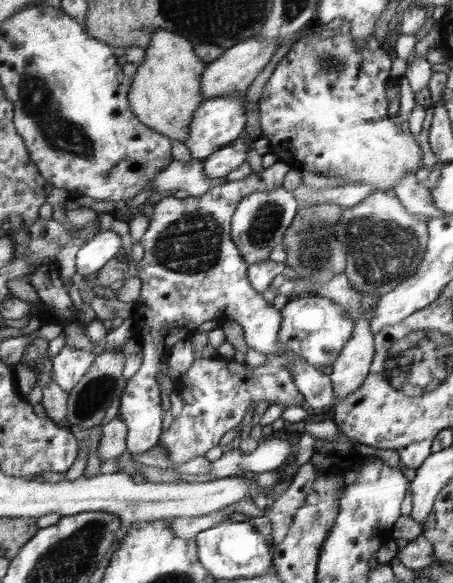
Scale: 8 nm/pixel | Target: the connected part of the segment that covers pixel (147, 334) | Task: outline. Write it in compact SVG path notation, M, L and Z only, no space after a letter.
M276 161L272 166L263 168L260 173L252 172L243 180L235 182L226 181L224 184L210 188L200 197L189 196L185 199L174 197L174 194L162 198L154 203L152 217L148 227L139 243L144 248L143 258L138 262L133 262L138 270L138 278L141 280L141 293L136 302L134 314L135 337L140 340L141 365L136 374L126 381L126 387L120 396L121 404L119 414L116 418L122 418L128 426L126 438L127 451L129 455L145 454L159 445L162 435L163 410L160 391L160 384L157 380L159 372L166 374L170 372L168 366L168 354L174 344L184 339L190 339L201 328L213 324L234 319L242 327L244 340L247 345L262 352L262 354L272 353L272 355L286 355L290 373L295 378L299 392L305 396L311 412L329 412L335 404L335 393L333 382L320 369L308 364L306 360L300 360L296 354L290 354L282 344L278 344L278 331L281 330L282 312L272 305L258 293L254 286L250 284L248 268L245 257L238 250L237 243L232 239L232 218L237 210L238 203L246 195L254 192L272 192L283 186L286 173L291 170L291 166L282 161Z

